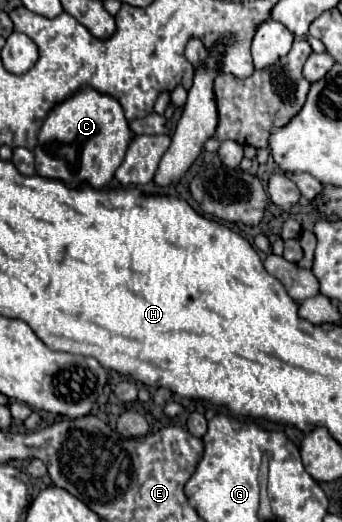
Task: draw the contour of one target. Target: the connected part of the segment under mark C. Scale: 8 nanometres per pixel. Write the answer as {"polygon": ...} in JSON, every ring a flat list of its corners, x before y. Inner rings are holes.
{"polygon":[[82,86,76,94,50,110,44,120,44,130,40,128,38,132,34,150,38,176,58,180,70,190,82,184,96,190,104,188,130,150,132,138,134,132,130,130,122,104,110,94,100,94,92,86]]}

